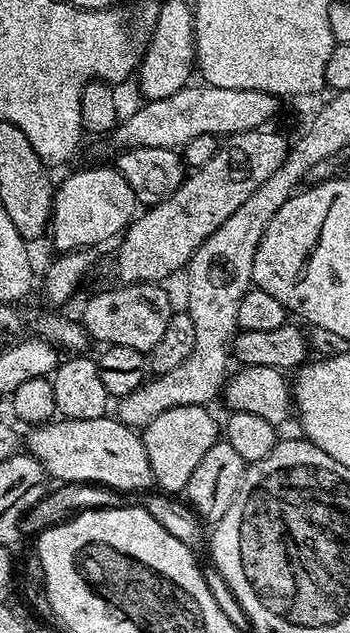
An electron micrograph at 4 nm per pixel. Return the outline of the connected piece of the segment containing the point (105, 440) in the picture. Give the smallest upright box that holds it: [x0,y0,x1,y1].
[24,417,154,493]

